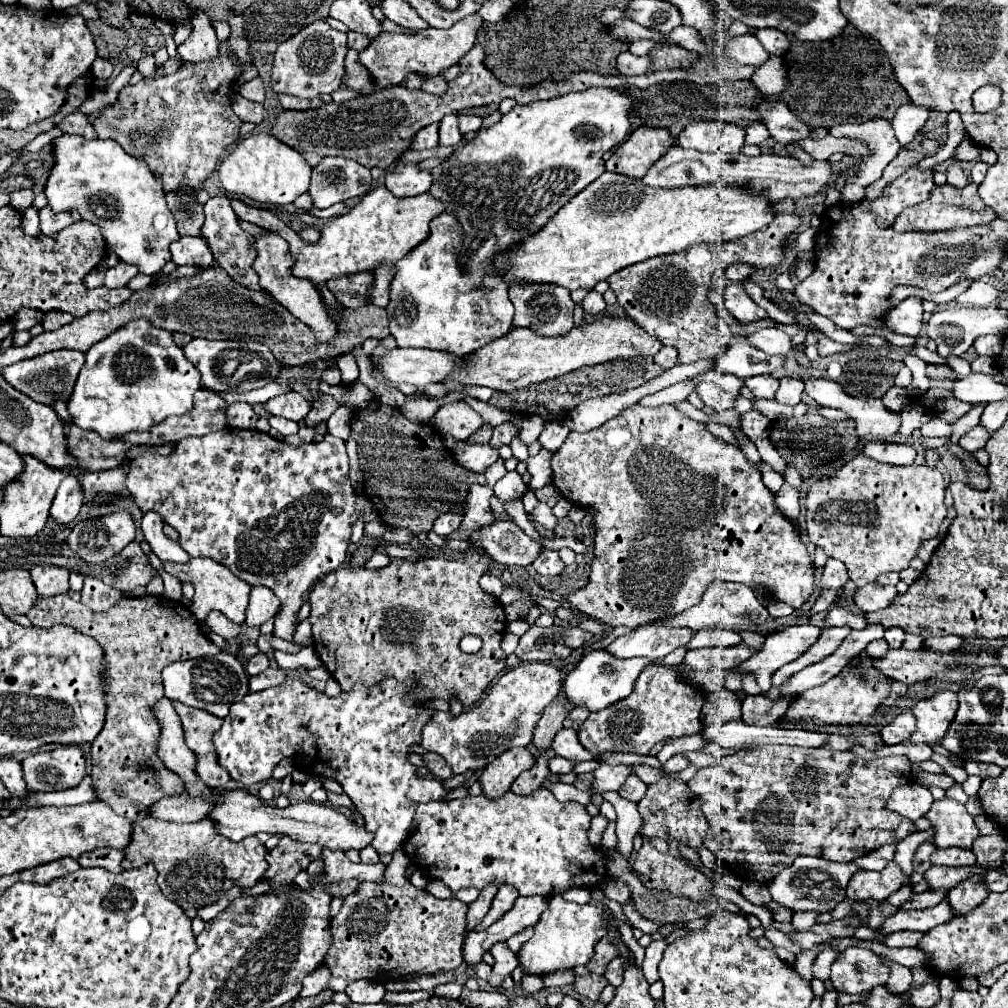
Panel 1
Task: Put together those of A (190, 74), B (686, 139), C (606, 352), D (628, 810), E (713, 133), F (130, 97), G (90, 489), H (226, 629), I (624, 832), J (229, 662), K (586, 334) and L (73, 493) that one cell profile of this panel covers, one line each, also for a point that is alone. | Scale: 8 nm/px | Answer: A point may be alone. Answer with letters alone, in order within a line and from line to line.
A F
B E
C K
D I
G
H
J
L

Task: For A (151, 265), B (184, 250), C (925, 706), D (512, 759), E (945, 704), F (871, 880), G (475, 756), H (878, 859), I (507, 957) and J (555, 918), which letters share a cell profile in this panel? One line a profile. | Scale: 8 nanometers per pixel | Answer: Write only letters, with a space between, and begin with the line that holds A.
A
B
C E
D
F
G
H
I
J

